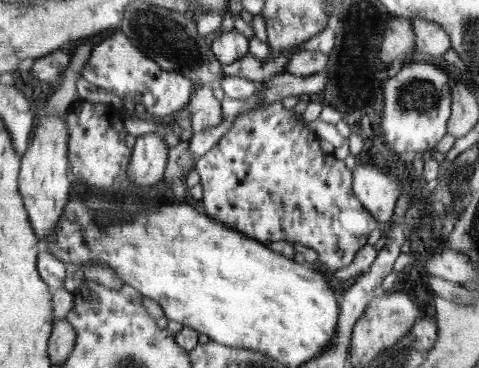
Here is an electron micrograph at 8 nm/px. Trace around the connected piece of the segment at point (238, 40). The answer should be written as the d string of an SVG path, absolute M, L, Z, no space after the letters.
M237 30L219 32L211 38L211 49L222 66L230 65L249 54L249 39Z

